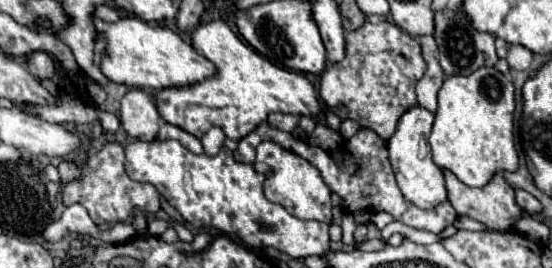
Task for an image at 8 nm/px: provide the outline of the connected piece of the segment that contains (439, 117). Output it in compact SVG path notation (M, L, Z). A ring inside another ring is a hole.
M483 66L469 76L445 78L439 90L439 108L429 136L433 162L453 172L463 184L483 188L499 172L515 172L519 166L513 144L513 82L497 68Z

